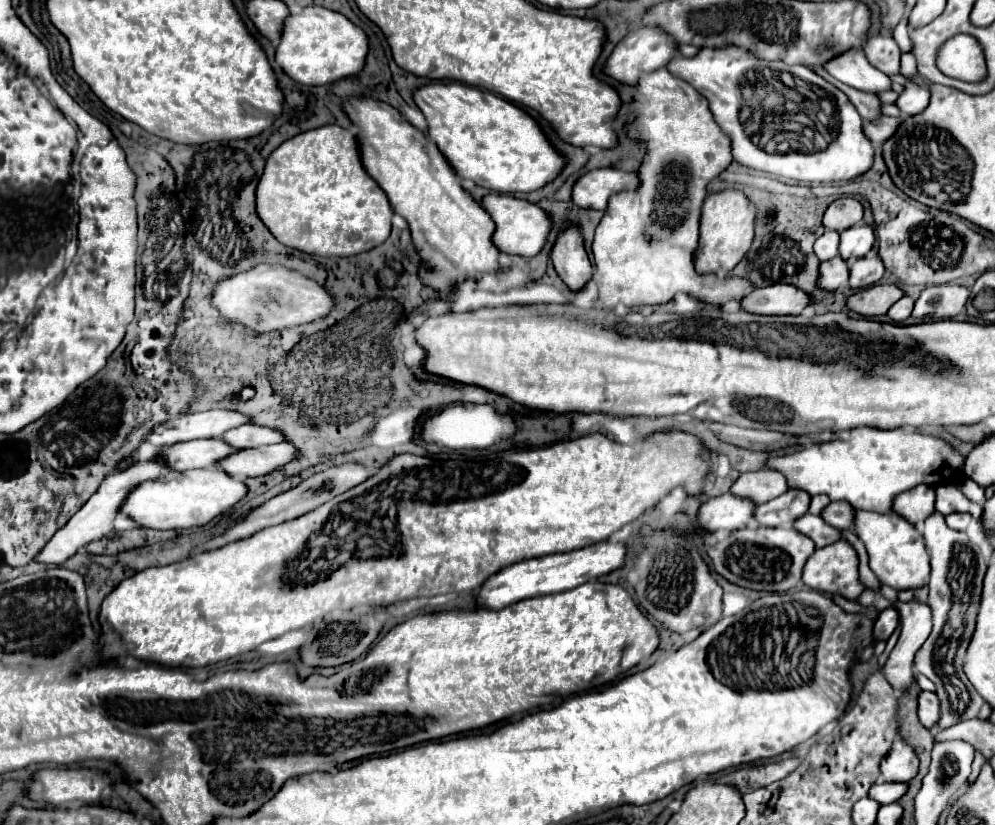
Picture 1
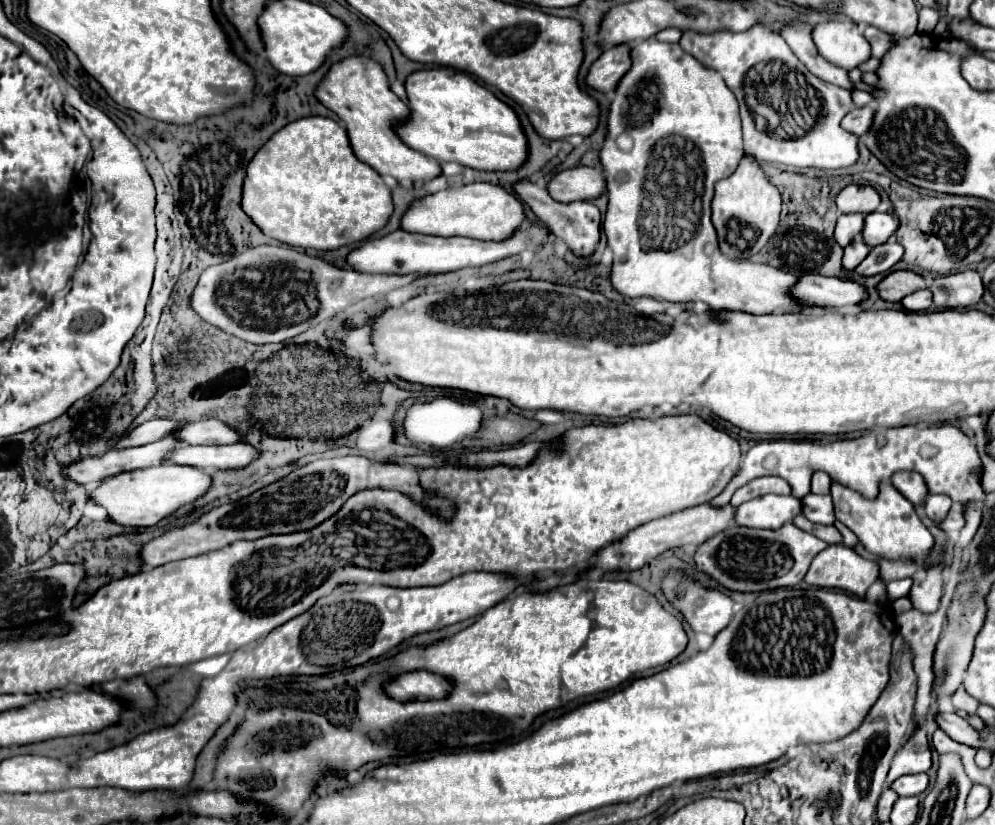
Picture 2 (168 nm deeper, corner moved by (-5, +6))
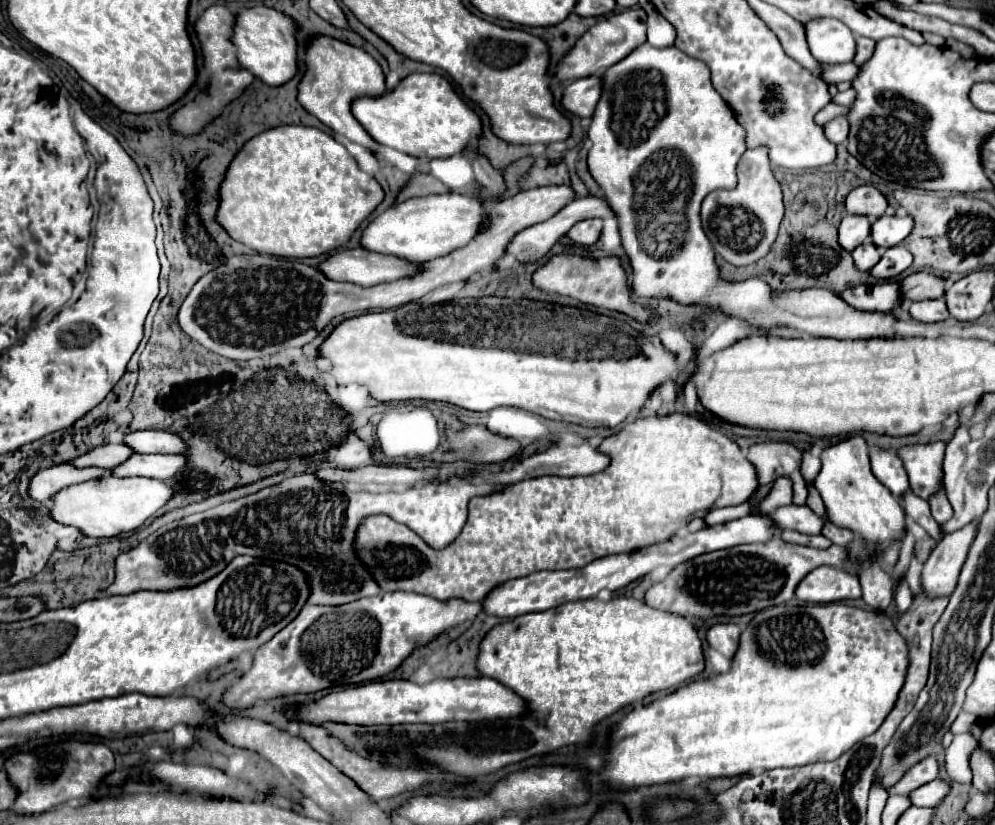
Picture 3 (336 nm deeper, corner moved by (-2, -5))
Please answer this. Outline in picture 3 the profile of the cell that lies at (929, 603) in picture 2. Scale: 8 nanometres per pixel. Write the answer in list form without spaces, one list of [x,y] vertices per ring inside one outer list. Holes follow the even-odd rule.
[[[978,519],[970,521],[966,527],[940,539],[938,547],[932,551],[922,569],[924,595],[950,595],[956,587],[960,569],[966,561],[970,543],[978,531]]]

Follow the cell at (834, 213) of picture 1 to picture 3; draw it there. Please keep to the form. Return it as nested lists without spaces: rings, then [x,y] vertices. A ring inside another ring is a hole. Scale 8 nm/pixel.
[[[874,185],[856,187],[846,199],[846,211],[852,215],[868,215],[872,221],[882,217],[888,209],[886,197]]]

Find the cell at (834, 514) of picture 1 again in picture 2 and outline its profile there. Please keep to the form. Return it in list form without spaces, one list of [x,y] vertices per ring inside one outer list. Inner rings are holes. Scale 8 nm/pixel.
[[[807,494],[803,498],[803,516],[817,524],[833,524],[835,522],[835,508],[831,496],[817,496]]]

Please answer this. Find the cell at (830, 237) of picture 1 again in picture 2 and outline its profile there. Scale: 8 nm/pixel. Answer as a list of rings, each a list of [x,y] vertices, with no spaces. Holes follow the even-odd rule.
[[[843,214],[837,220],[835,226],[835,242],[845,248],[851,240],[855,240],[861,234],[861,226],[863,226],[863,214]]]

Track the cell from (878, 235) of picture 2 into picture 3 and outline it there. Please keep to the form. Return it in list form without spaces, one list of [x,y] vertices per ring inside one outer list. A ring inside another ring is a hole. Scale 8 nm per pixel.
[[[884,215],[872,225],[872,241],[882,247],[894,247],[900,245],[908,233],[914,229],[914,219],[910,215]]]

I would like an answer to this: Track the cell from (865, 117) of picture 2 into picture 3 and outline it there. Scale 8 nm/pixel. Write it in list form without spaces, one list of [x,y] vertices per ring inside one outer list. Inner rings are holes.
[[[838,115],[824,125],[824,135],[830,137],[832,143],[844,143],[848,139],[848,119],[846,115]]]

